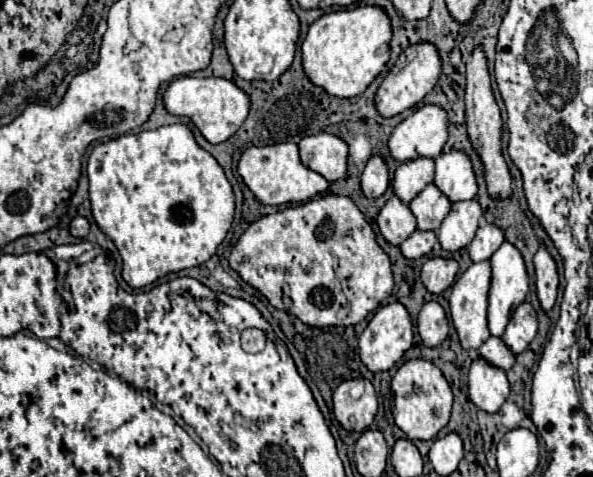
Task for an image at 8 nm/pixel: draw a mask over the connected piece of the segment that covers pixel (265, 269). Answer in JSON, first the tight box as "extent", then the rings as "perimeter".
{"extent":[230,196,392,326],"perimeter":[[[320,196],[304,204],[262,216],[234,244],[230,266],[260,290],[268,302],[284,312],[298,316],[308,326],[354,326],[370,312],[378,310],[382,300],[392,294],[392,266],[388,254],[378,244],[378,234],[348,196]]]}

